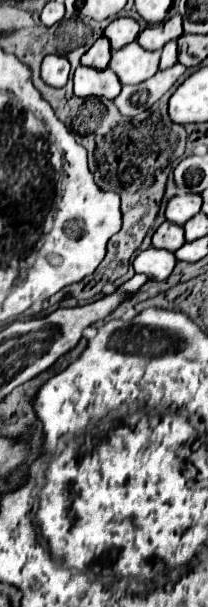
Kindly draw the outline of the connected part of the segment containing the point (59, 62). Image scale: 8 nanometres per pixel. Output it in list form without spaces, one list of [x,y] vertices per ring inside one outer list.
[[[50,54],[42,62],[42,80],[48,86],[54,86],[54,88],[64,86],[68,82],[68,72],[70,72],[70,62],[62,56]]]

